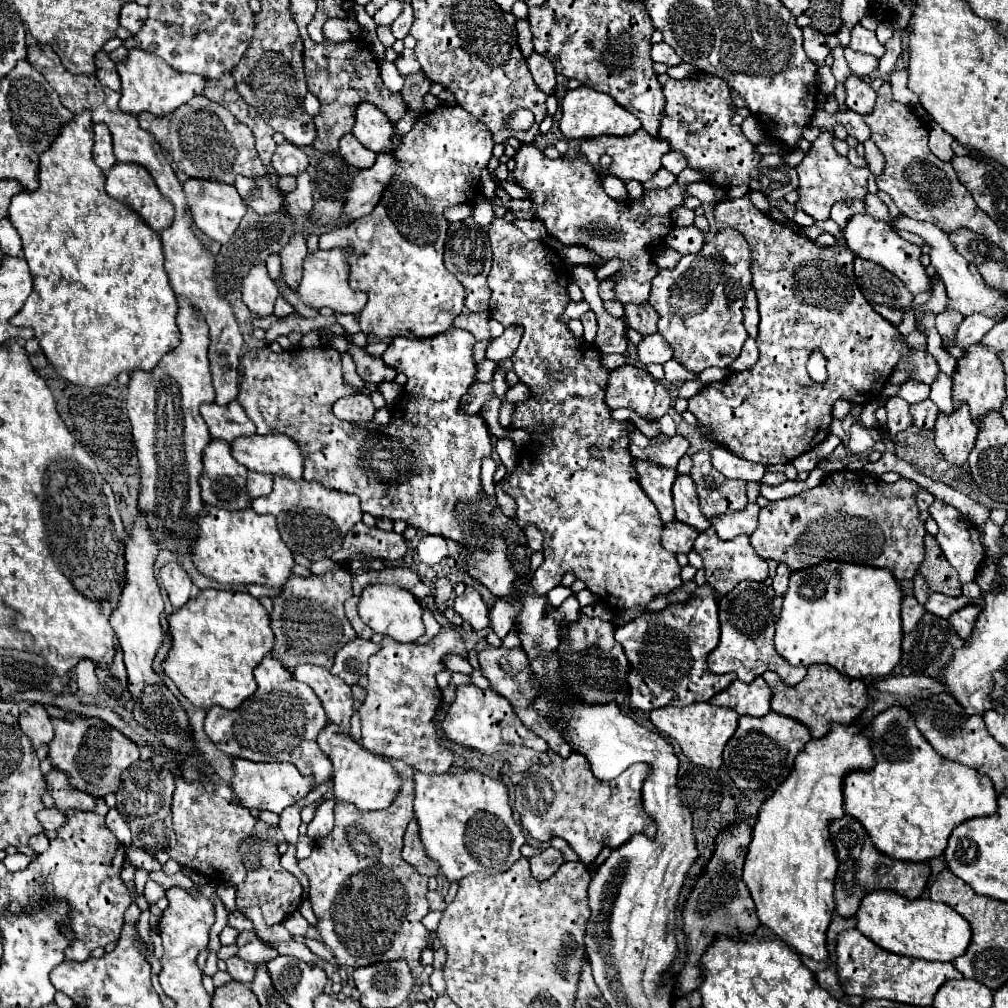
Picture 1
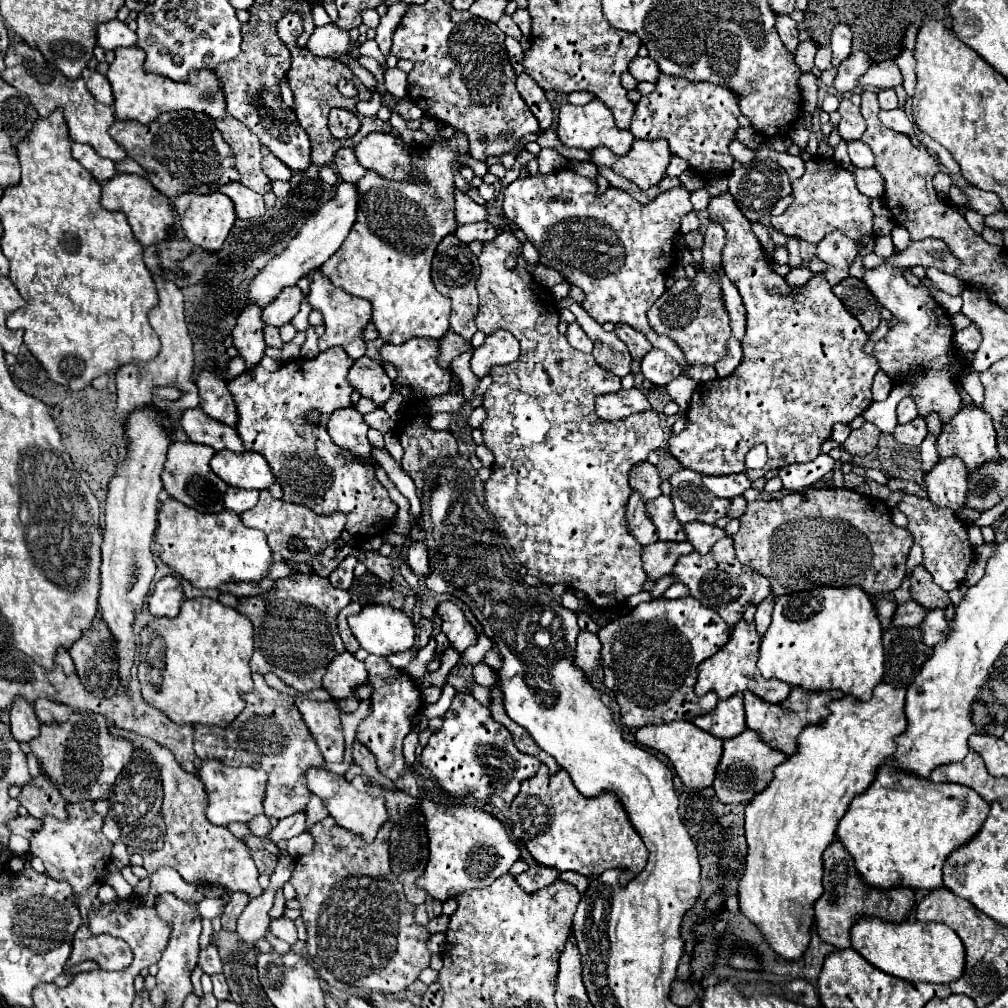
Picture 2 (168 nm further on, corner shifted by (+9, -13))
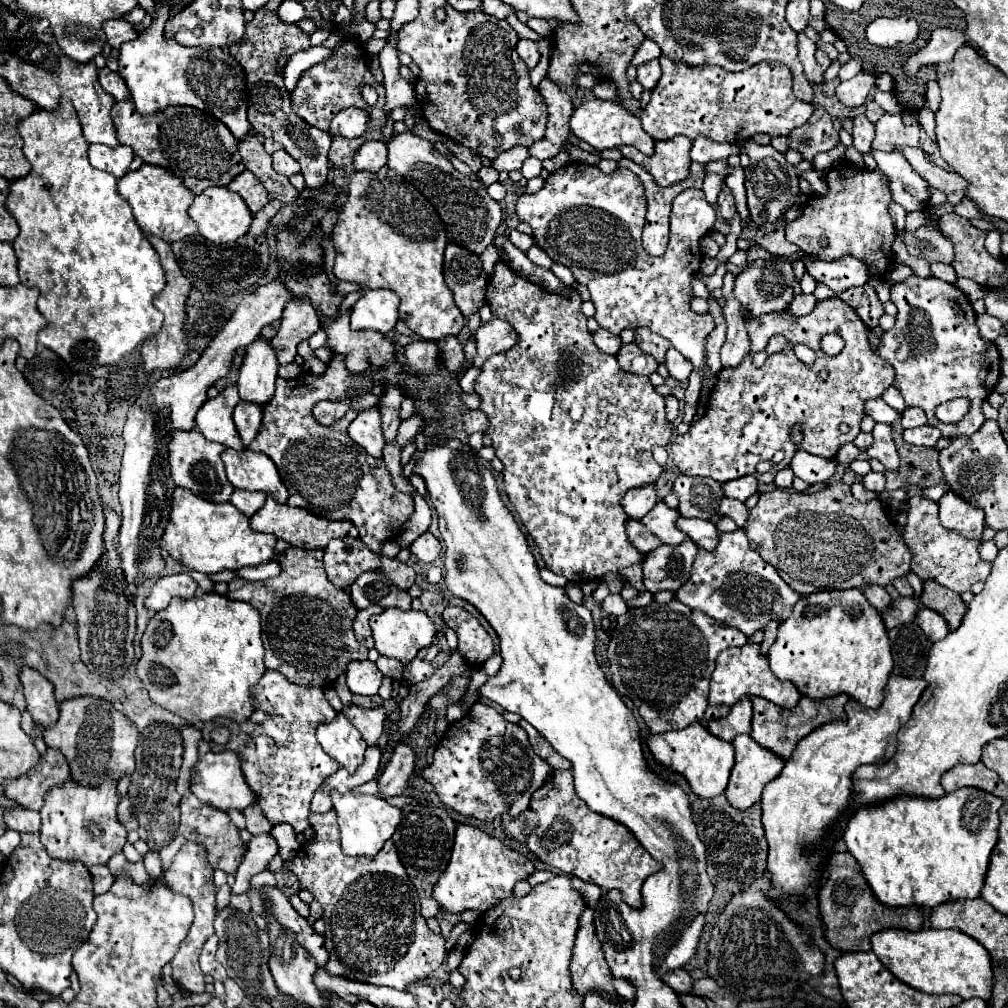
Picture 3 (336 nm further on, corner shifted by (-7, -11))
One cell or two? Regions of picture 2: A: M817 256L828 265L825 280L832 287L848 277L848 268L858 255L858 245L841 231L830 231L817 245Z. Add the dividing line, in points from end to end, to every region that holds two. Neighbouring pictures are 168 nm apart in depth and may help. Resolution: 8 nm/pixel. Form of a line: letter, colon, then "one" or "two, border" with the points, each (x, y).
A: one

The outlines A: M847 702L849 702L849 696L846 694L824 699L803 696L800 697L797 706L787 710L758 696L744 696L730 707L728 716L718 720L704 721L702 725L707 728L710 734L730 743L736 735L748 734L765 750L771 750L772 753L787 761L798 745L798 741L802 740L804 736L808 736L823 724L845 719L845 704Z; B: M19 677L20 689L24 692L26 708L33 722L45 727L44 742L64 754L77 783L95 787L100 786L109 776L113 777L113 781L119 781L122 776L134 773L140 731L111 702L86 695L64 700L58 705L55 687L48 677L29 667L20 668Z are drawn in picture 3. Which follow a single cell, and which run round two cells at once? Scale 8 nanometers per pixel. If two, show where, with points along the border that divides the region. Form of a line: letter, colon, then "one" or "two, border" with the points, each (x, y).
A: two, border (750, 697), (749, 702), (752, 708), (752, 716), (749, 734)
B: two, border (59, 705), (57, 720), (52, 725), (45, 727)

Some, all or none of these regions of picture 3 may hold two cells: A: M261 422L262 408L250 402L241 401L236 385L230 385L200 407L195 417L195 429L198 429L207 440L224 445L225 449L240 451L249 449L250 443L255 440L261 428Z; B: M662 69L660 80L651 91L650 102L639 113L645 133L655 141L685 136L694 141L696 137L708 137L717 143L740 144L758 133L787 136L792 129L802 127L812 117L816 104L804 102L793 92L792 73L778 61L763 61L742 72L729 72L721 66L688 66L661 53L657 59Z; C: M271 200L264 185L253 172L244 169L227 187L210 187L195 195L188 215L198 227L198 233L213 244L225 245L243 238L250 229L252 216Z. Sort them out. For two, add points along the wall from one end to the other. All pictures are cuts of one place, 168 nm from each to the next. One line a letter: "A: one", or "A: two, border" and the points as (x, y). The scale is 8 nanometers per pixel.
A: two, border (241, 401), (235, 406), (232, 419), (244, 449)
B: one
C: two, border (226, 187), (231, 189), (241, 199), (252, 215)

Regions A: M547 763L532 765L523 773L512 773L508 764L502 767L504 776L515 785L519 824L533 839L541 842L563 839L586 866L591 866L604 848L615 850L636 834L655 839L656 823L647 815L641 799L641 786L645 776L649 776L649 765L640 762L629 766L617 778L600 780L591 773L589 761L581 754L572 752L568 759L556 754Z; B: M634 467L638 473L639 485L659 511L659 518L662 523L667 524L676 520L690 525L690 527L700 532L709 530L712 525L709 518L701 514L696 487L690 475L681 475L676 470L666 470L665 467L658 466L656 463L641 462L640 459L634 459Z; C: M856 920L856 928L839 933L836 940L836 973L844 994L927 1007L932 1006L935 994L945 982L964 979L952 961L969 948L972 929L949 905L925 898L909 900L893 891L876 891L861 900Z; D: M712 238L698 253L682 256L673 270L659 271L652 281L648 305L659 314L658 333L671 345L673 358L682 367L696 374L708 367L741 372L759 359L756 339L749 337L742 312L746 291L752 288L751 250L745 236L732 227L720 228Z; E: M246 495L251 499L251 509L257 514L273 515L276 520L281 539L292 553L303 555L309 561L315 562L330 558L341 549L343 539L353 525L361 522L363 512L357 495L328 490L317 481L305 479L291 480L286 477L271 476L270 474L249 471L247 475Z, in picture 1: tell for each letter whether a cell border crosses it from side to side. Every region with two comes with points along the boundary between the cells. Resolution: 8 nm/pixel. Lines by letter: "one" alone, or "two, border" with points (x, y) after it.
A: one
B: two, border (678, 474), (671, 485), (675, 519)
C: two, border (856, 927), (882, 948), (891, 952), (925, 960), (951, 962)
D: two, border (749, 337), (744, 341), (740, 350), (728, 365), (728, 368)
E: two, border (274, 476), (272, 478), (271, 491), (252, 500)

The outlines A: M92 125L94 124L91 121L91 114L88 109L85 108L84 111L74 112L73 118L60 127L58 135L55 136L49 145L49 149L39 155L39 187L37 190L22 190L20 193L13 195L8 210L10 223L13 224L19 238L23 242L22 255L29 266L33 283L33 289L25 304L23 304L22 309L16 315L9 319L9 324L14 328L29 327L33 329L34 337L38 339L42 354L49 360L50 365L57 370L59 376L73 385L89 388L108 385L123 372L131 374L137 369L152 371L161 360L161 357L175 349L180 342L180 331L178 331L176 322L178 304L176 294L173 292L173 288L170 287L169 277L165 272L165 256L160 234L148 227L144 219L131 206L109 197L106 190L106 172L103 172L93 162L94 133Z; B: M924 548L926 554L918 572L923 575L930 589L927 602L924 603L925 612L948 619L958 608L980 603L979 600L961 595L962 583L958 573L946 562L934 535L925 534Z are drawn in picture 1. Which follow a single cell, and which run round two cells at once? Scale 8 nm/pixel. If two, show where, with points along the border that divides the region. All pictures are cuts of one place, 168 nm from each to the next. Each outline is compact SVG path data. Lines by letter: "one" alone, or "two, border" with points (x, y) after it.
A: one
B: two, border (930, 592), (935, 591), (951, 596), (960, 595)

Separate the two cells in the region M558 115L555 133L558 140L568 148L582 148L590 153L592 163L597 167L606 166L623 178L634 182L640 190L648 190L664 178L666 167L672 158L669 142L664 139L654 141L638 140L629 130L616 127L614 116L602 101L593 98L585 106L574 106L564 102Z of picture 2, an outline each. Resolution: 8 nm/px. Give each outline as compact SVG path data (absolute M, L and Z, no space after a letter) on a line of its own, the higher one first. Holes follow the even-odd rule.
M593 98L585 106L574 106L564 102L559 109L558 126L555 133L558 134L558 140L564 146L582 148L588 152L598 147L606 147L617 156L624 156L631 149L634 136L629 130L620 130L616 127L612 112L602 101Z
M634 139L631 149L624 156L617 156L606 147L595 148L590 156L597 167L611 168L619 176L634 182L640 190L648 190L664 178L672 153L667 140Z

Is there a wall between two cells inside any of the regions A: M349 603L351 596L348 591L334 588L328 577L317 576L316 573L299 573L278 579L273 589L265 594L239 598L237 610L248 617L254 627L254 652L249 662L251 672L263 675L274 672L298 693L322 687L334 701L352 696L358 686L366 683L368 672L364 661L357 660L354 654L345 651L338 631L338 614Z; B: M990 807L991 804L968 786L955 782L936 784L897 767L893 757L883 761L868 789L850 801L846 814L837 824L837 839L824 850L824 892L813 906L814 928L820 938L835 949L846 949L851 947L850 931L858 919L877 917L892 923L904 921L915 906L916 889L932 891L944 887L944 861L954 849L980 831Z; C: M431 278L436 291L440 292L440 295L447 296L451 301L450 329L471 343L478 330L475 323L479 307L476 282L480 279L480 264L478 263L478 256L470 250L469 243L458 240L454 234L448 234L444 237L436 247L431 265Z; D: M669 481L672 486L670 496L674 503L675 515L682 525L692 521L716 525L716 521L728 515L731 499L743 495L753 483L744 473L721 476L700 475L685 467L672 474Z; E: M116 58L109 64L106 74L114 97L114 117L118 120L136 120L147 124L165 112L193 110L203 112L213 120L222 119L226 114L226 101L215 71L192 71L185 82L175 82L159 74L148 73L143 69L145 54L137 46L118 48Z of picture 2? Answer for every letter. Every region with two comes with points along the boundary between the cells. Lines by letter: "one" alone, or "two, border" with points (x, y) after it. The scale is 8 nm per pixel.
A: two, border (345, 651), (339, 653), (327, 666), (321, 680), (321, 686)
B: two, border (837, 839), (852, 856), (855, 869), (865, 882), (883, 888), (904, 885), (915, 889)
C: one
D: two, border (701, 475), (701, 482), (713, 495), (730, 499)
E: one

